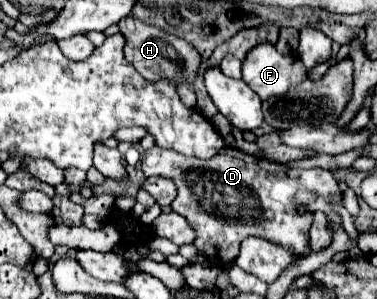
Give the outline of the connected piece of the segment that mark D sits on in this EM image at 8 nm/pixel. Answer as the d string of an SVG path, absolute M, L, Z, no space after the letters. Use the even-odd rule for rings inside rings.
M153 147L143 153L141 159L141 169L145 177L167 177L175 183L177 187L177 197L171 203L171 209L179 213L181 217L187 219L187 223L195 231L195 241L193 245L205 255L205 259L217 267L231 267L231 263L239 255L239 245L247 237L259 237L269 243L275 243L279 247L285 247L293 253L295 261L307 257L311 253L309 245L309 223L311 223L311 213L323 211L327 215L327 229L333 235L337 229L343 227L341 215L335 211L333 205L343 205L343 193L327 169L291 169L287 165L273 163L269 159L259 159L253 155L243 153L241 149L235 147L223 147L215 157L211 159L197 159L189 157L183 153L177 153L173 149L161 149ZM305 205L307 215L299 215L297 207Z

